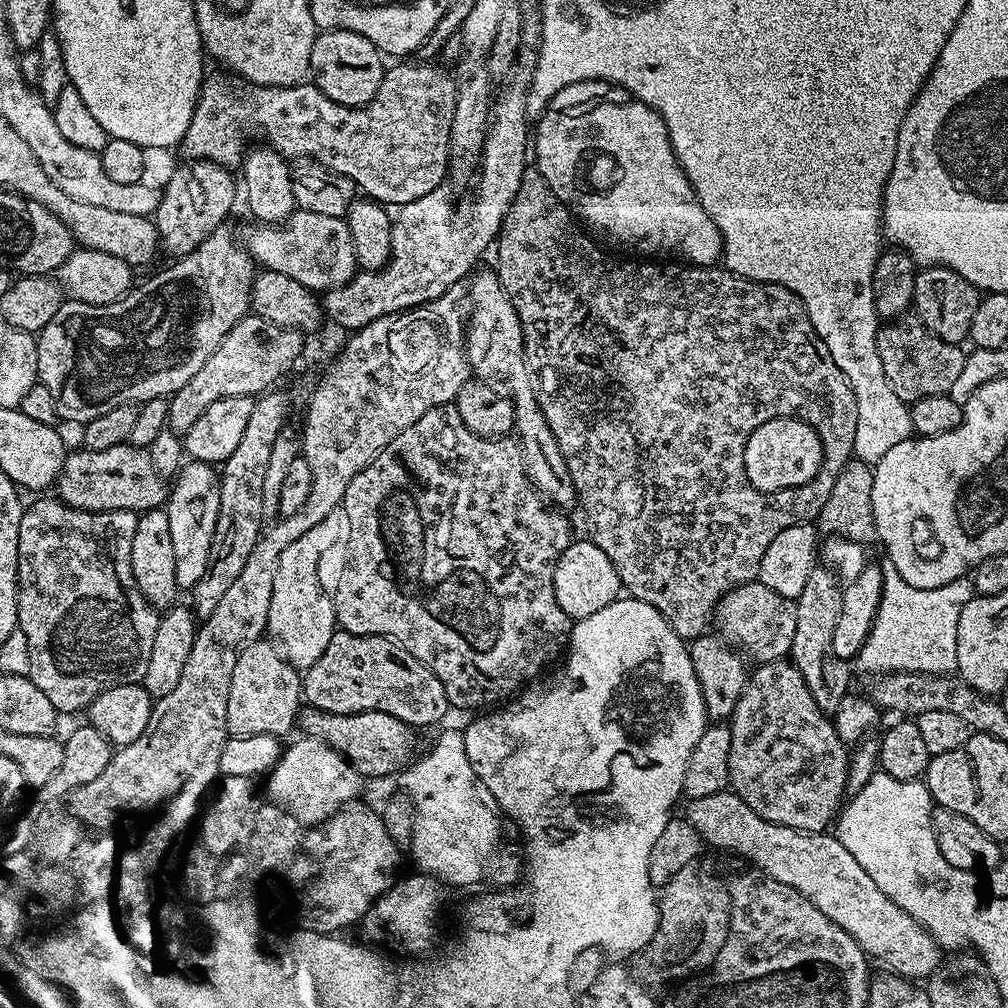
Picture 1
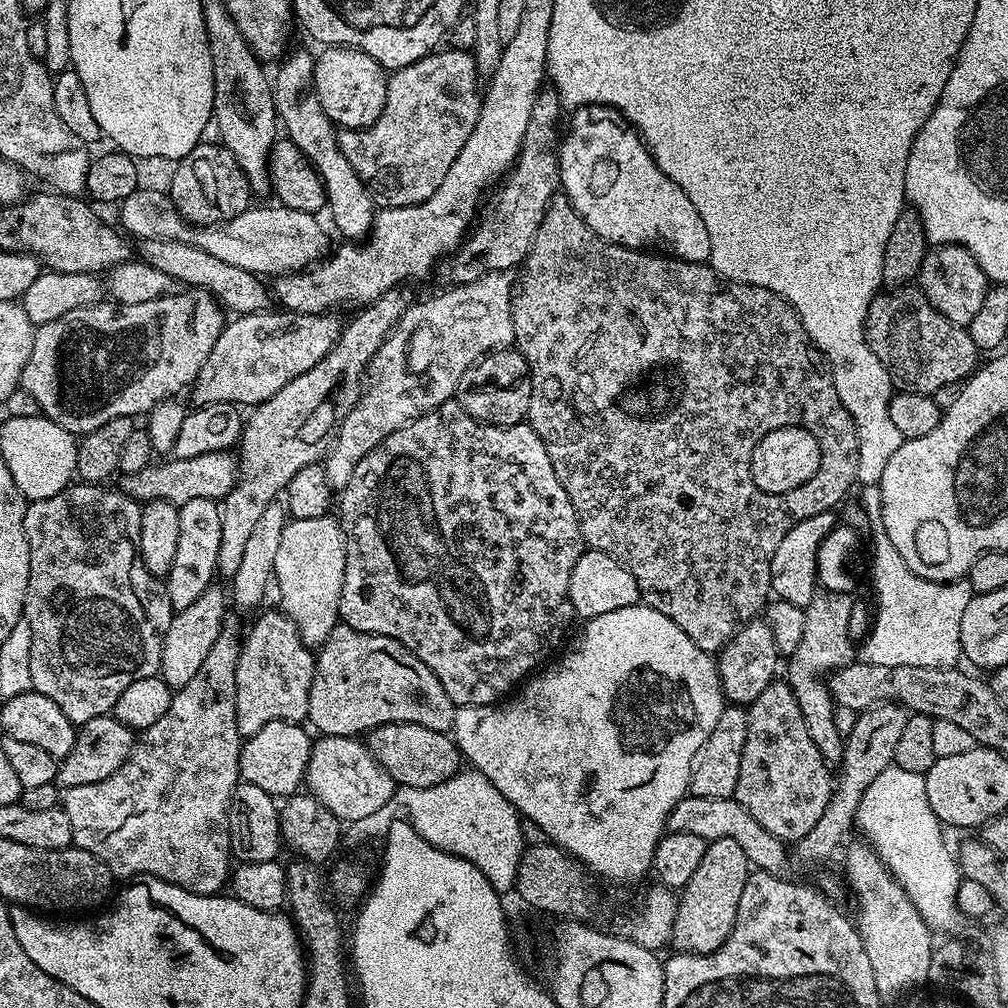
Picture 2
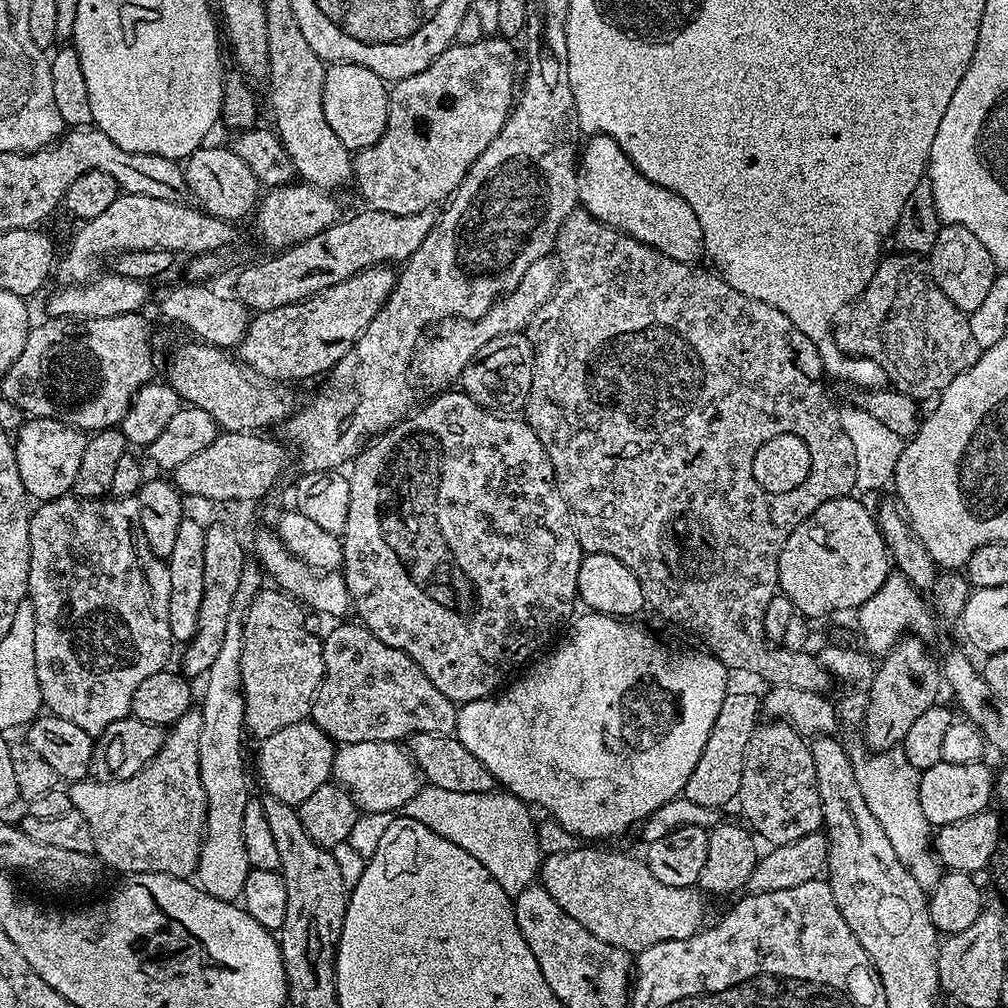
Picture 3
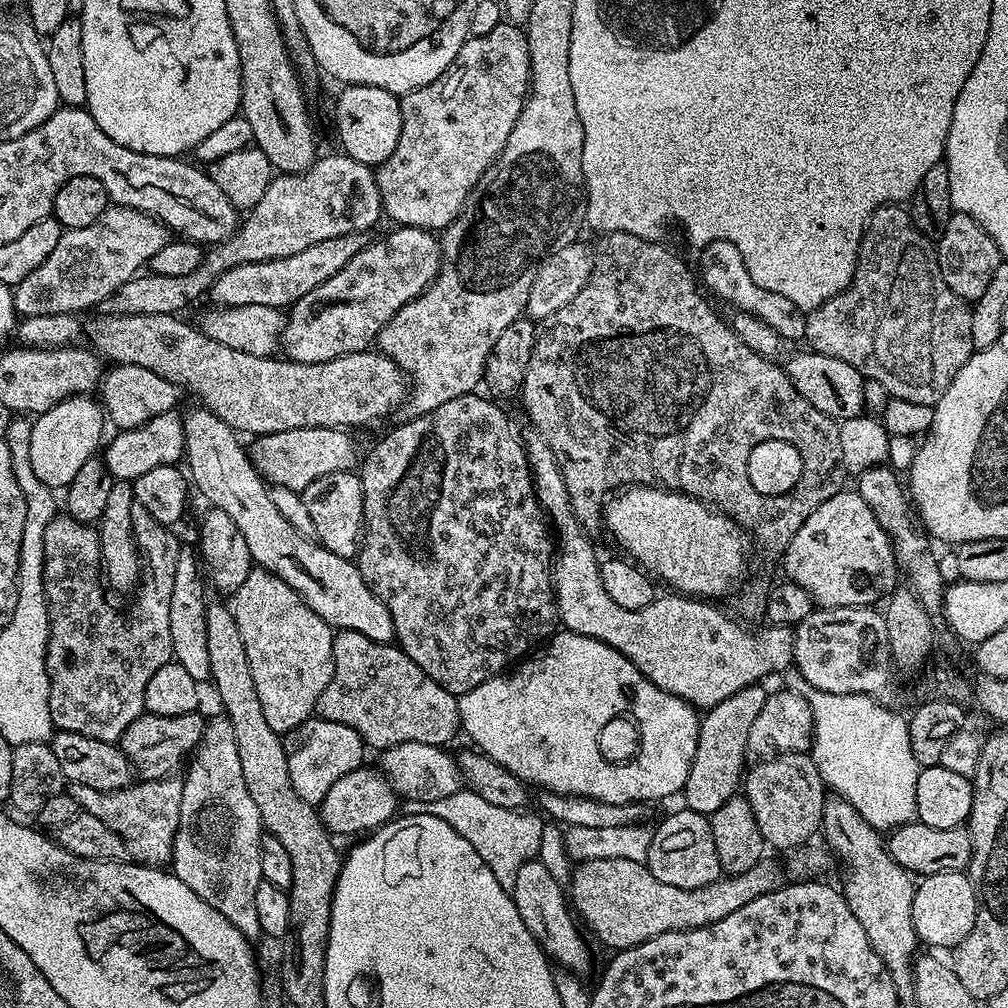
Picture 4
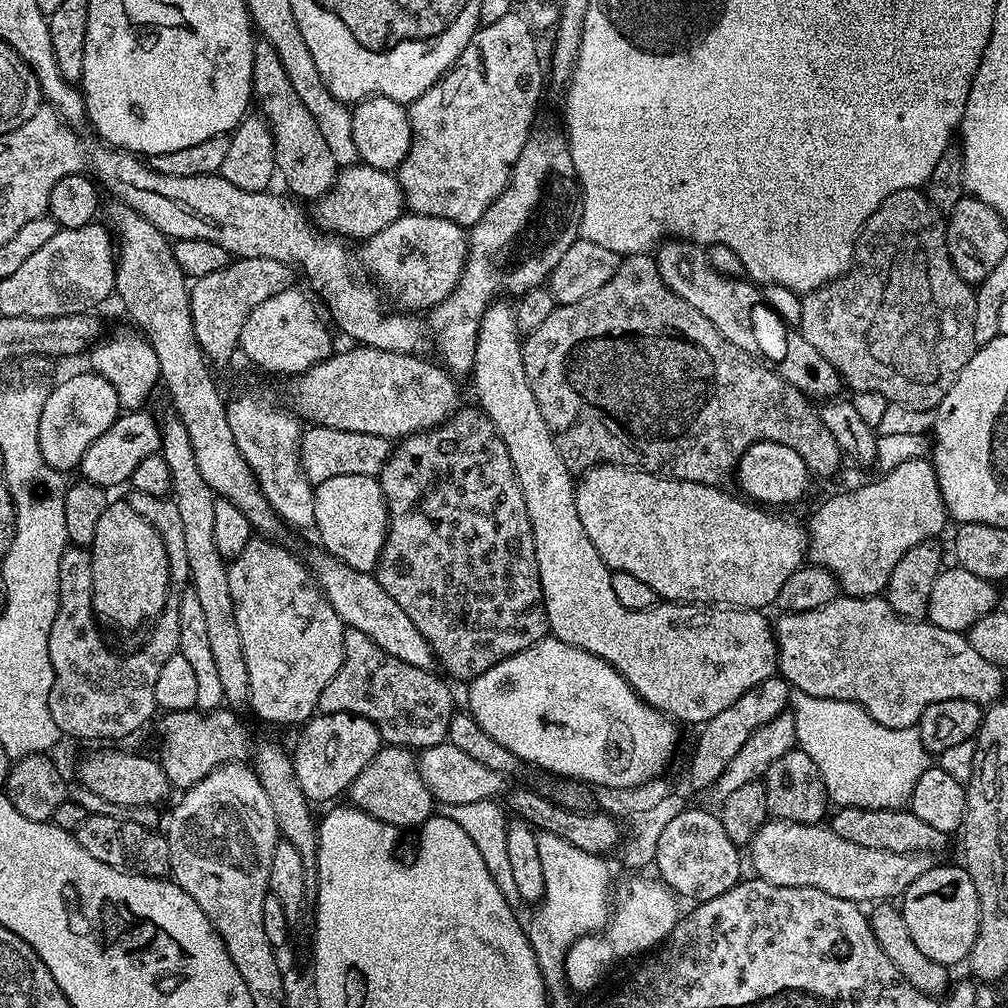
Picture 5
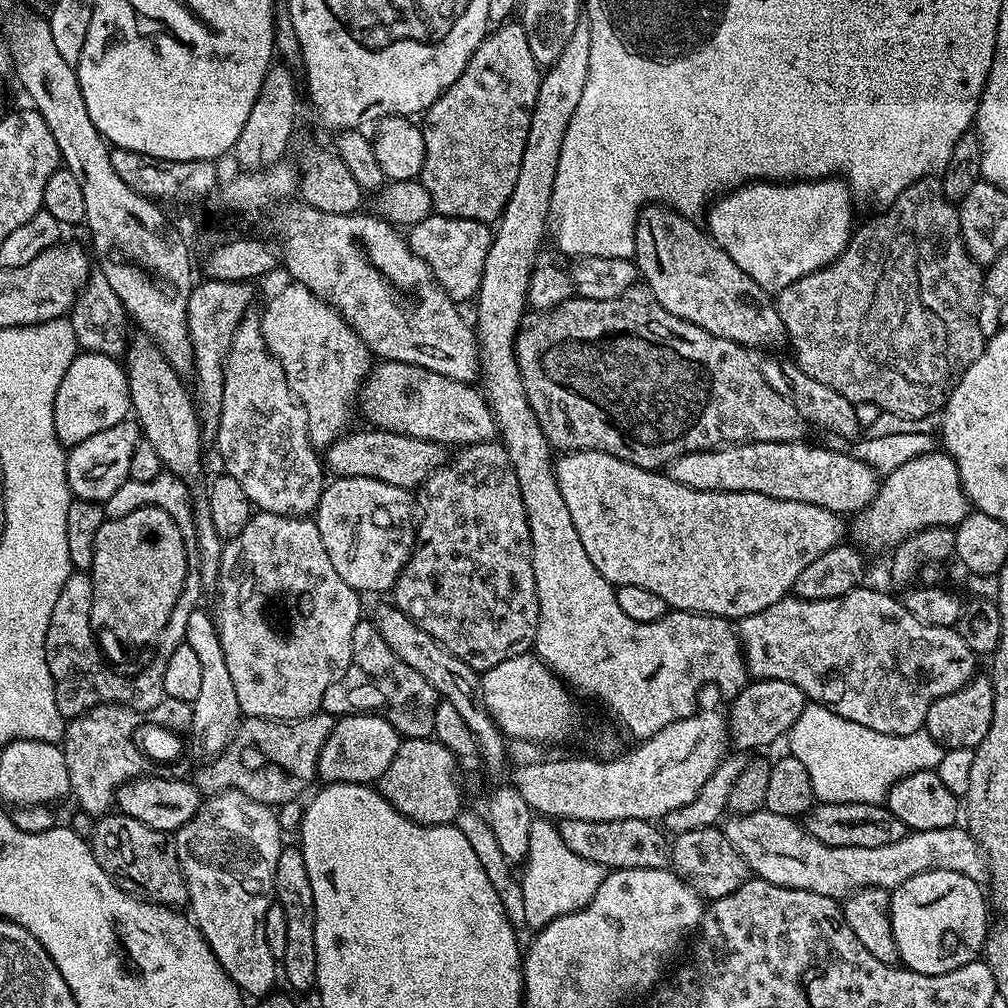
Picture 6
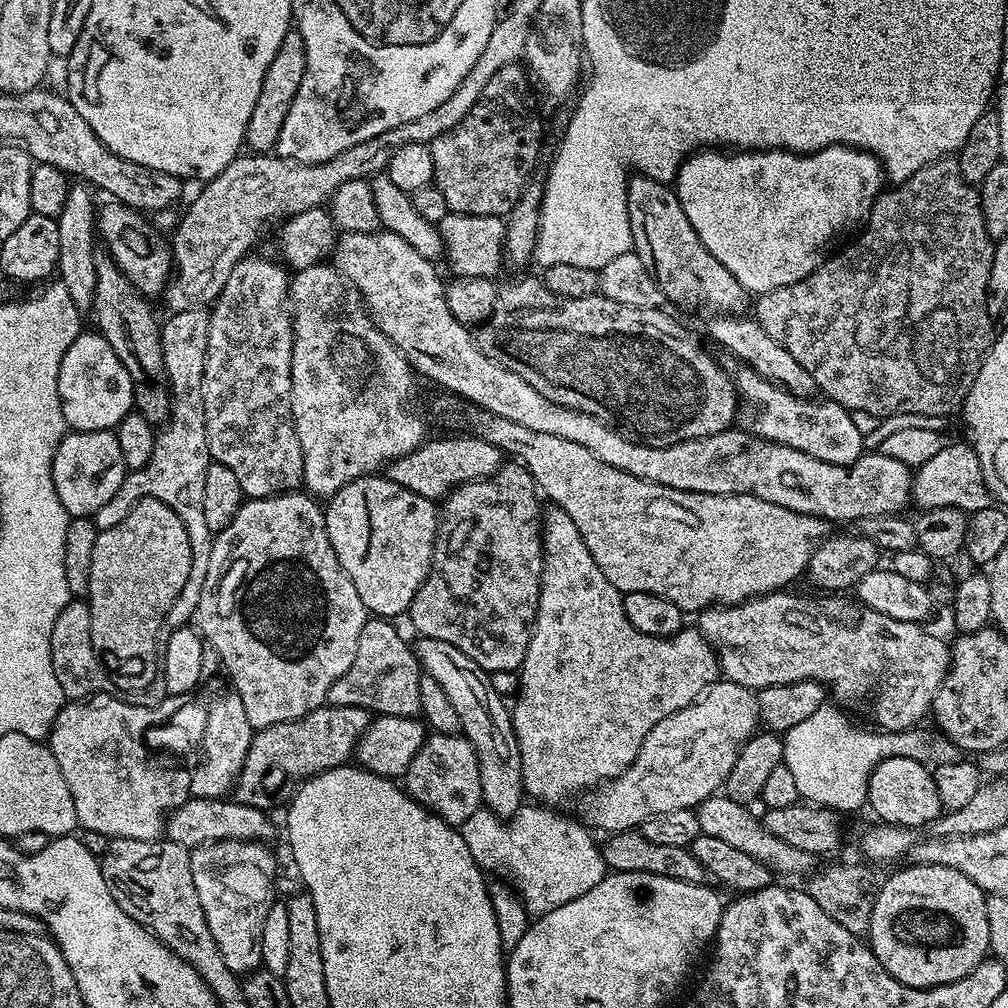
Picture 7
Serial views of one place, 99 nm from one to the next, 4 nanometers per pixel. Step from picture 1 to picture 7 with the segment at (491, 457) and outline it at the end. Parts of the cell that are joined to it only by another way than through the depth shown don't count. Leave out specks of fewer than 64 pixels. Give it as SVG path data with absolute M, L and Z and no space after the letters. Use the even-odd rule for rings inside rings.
M508 463L493 476L458 486L444 497L439 509L440 526L436 534L432 568L418 594L414 594L414 602L406 613L420 636L438 638L438 642L458 646L466 658L474 658L474 662L478 662L478 666L489 674L516 672L526 658L538 614L544 565L541 493L523 464Z

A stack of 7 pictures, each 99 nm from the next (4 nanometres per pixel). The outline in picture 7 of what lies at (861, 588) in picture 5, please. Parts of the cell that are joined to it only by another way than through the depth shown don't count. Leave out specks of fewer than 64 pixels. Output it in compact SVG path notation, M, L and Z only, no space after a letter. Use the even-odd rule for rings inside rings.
M945 443L944 448L938 450L938 454L934 454L934 458L928 459L924 465L915 469L912 478L911 503L917 504L917 509L920 510L950 506L969 514L993 507L993 494L982 478L982 466L971 444Z

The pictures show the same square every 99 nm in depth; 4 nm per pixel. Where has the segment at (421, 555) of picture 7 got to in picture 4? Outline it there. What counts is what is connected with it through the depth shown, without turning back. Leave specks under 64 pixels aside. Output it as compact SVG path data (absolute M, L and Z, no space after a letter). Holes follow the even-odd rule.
M352 470L322 474L322 478L314 478L314 482L306 486L302 495L310 522L314 522L314 536L318 543L339 556L355 557L364 527L364 495L359 475Z

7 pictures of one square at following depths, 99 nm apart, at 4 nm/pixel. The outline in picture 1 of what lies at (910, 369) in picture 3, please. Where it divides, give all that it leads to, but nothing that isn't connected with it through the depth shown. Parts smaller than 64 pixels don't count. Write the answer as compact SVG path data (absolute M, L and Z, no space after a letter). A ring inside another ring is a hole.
M897 318L885 323L877 331L878 358L882 358L882 370L886 370L888 385L911 406L916 400L931 396L946 396L950 386L962 371L965 349L938 338L919 318Z

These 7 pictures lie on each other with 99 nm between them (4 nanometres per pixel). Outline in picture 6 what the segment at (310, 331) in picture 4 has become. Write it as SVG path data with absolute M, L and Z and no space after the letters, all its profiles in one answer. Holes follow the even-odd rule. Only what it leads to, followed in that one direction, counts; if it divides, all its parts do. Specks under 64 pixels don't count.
M431 215L407 229L408 247L428 263L432 276L444 293L457 302L471 301L480 291L486 254L492 245L493 229L482 220L451 220L448 216Z

